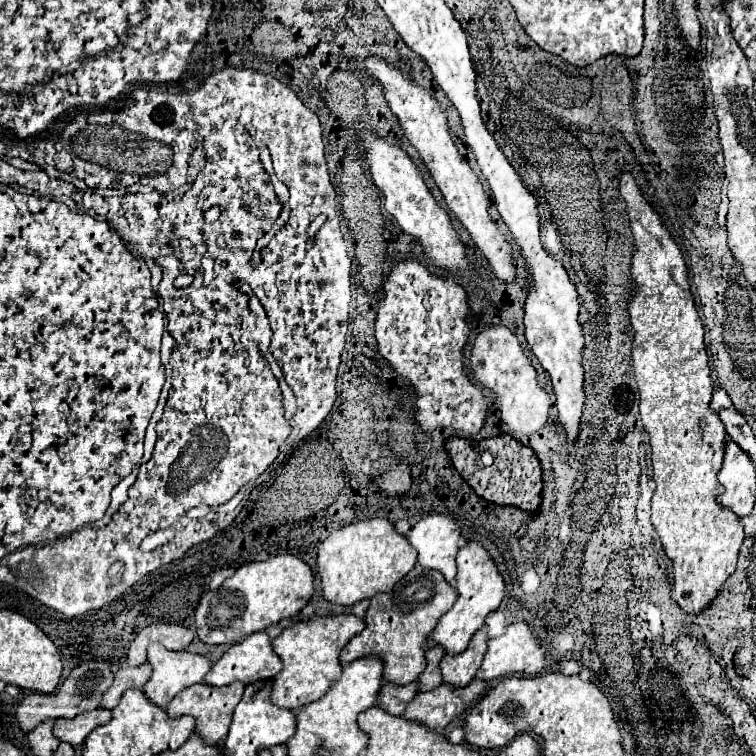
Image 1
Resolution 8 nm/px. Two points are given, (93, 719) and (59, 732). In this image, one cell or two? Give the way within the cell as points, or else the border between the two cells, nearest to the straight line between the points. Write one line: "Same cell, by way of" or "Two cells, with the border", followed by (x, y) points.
Same cell, by way of (69, 733)

